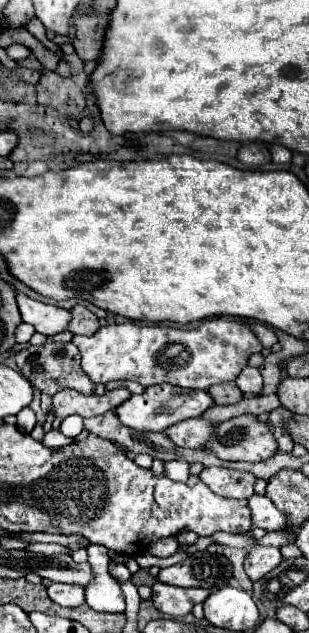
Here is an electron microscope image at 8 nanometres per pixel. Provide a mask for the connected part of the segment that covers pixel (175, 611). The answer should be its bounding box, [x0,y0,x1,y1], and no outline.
[152,581,210,617]

